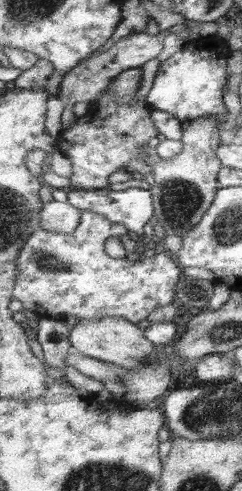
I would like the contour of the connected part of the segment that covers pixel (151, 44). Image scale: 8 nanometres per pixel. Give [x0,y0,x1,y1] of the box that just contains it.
[46,33,163,137]

